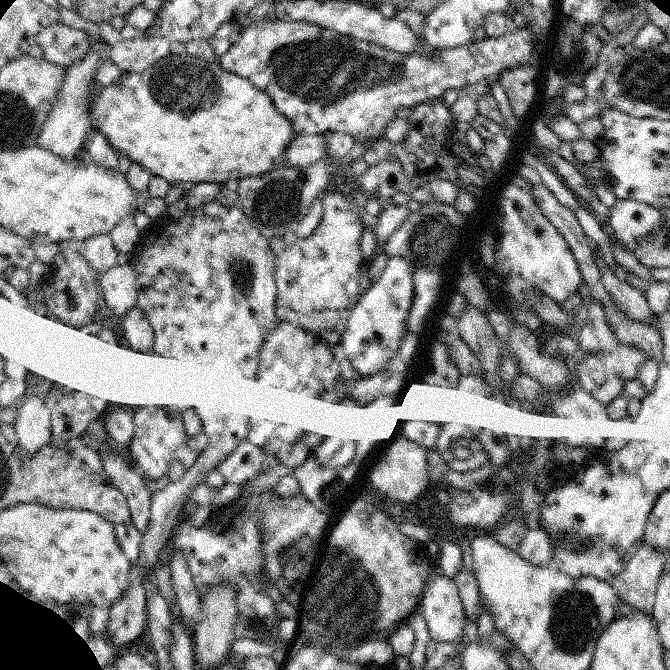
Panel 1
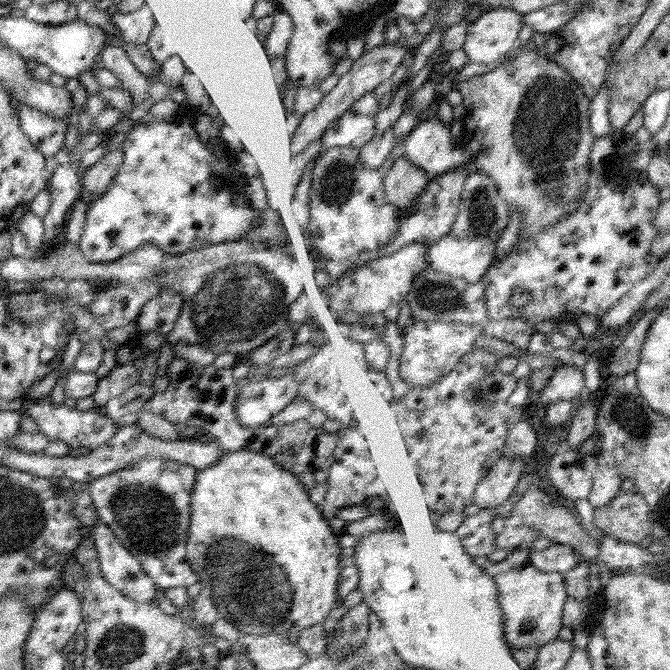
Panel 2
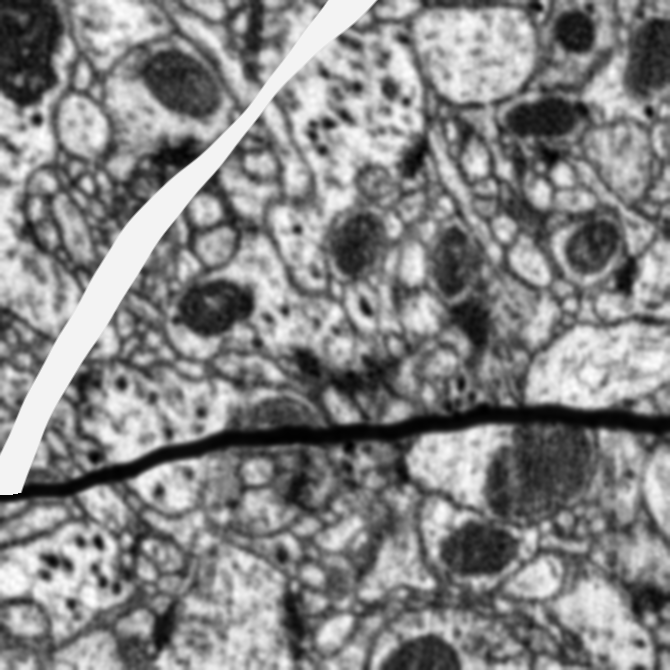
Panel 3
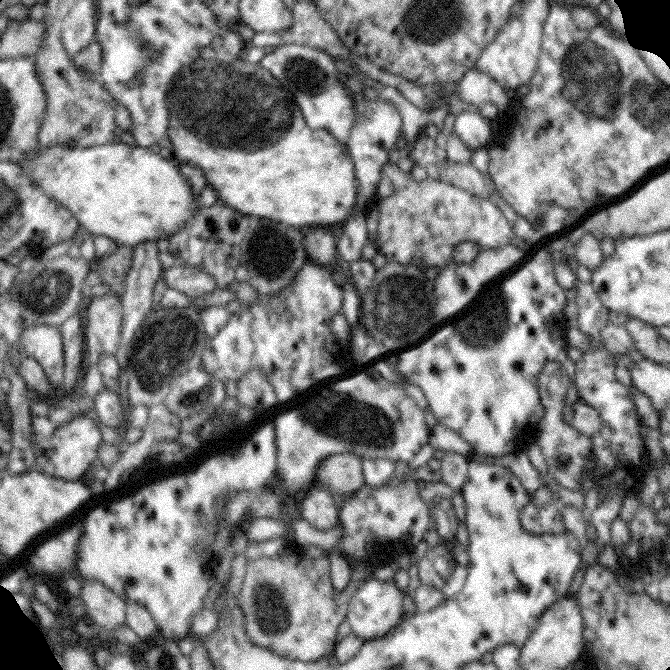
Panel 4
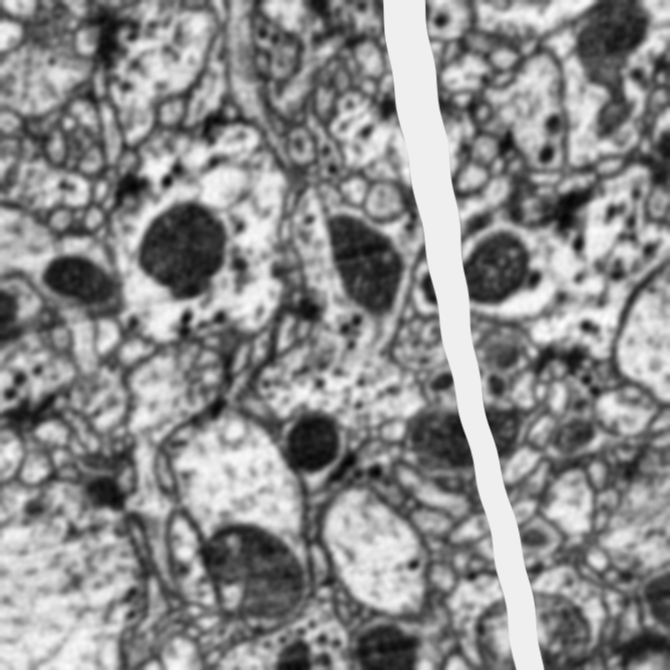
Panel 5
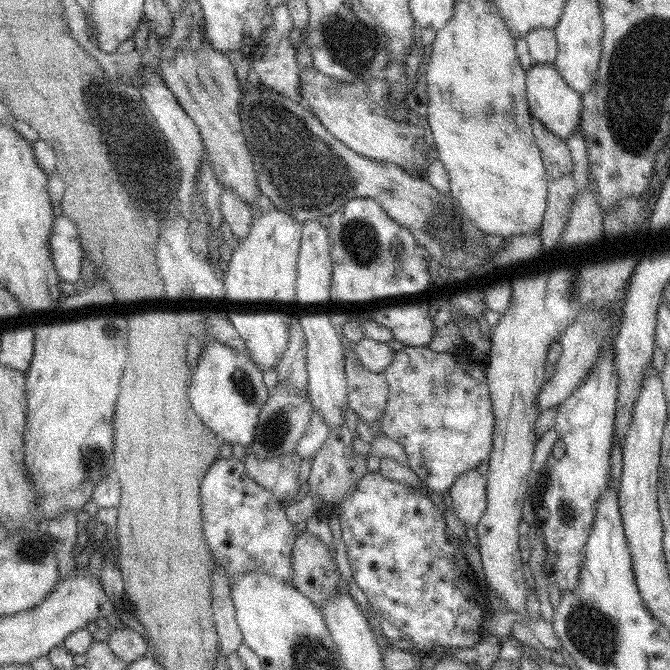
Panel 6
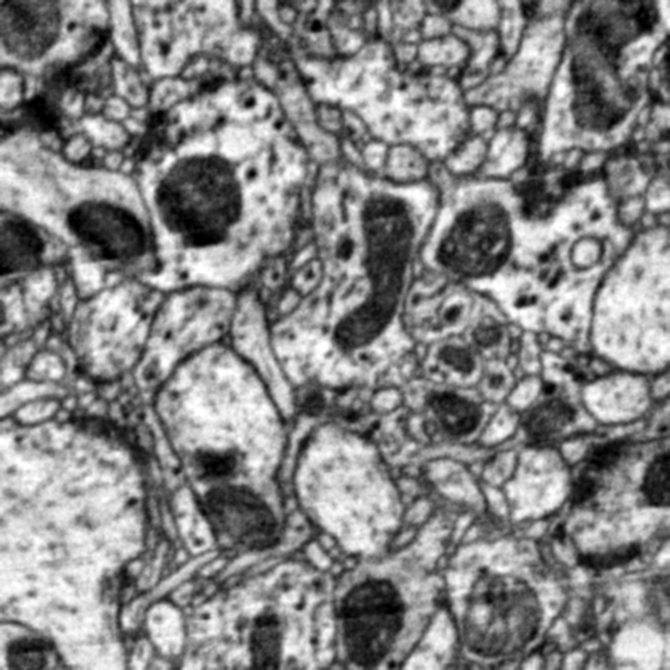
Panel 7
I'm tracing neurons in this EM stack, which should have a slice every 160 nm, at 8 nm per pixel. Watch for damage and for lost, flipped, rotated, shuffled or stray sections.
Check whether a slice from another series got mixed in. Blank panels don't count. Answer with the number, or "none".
6

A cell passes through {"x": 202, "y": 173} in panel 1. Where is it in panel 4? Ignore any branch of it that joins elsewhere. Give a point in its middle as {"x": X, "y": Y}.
{"x": 239, "y": 126}

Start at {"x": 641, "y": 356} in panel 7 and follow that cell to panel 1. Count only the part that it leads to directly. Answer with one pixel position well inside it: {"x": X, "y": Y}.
{"x": 66, "y": 556}

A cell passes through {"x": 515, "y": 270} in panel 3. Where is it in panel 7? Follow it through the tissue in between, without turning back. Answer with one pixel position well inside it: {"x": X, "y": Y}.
{"x": 503, "y": 423}

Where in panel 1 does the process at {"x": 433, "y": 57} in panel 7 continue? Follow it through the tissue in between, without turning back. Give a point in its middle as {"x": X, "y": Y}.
{"x": 440, "y": 607}

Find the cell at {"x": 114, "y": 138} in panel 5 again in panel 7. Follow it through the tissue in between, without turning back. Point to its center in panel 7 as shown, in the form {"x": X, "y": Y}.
{"x": 125, "y": 38}

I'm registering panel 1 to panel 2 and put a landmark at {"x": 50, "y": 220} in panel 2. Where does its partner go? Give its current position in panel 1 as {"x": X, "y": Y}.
{"x": 571, "y": 167}

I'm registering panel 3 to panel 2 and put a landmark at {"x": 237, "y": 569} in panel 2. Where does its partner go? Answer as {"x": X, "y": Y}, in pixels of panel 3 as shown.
{"x": 536, "y": 472}

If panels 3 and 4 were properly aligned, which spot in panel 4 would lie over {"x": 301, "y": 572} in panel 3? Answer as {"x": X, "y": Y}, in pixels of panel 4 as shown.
{"x": 472, "y": 162}

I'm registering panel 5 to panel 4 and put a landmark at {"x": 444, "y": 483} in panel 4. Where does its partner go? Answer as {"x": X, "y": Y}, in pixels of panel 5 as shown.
{"x": 314, "y": 138}

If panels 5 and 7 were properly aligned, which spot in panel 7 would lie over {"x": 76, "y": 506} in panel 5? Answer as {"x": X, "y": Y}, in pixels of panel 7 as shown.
{"x": 76, "y": 444}

